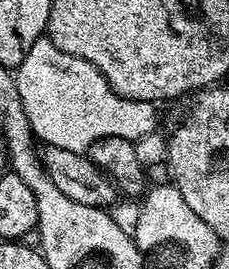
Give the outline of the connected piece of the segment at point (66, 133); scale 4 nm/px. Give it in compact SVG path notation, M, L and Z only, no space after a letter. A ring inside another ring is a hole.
M49 38L38 40L36 46L28 50L28 58L24 58L22 65L16 69L16 79L35 137L42 144L85 153L100 138L116 137L138 142L140 138L150 135L156 126L157 107L153 101L130 100L116 95L104 76L90 62L72 54L64 54Z

